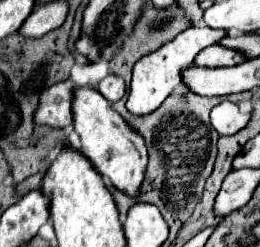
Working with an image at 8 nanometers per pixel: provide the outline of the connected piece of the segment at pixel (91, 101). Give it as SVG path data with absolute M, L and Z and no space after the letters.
M89 87L75 89L73 127L81 137L83 155L91 161L105 183L129 197L137 197L147 169L147 149L141 133L135 133L135 129L131 129L127 121L117 111L113 111L111 103L107 103L101 93Z

